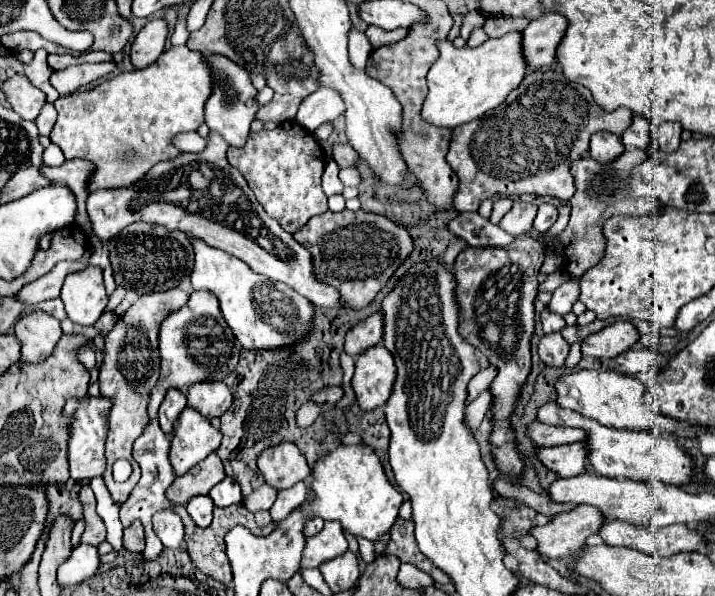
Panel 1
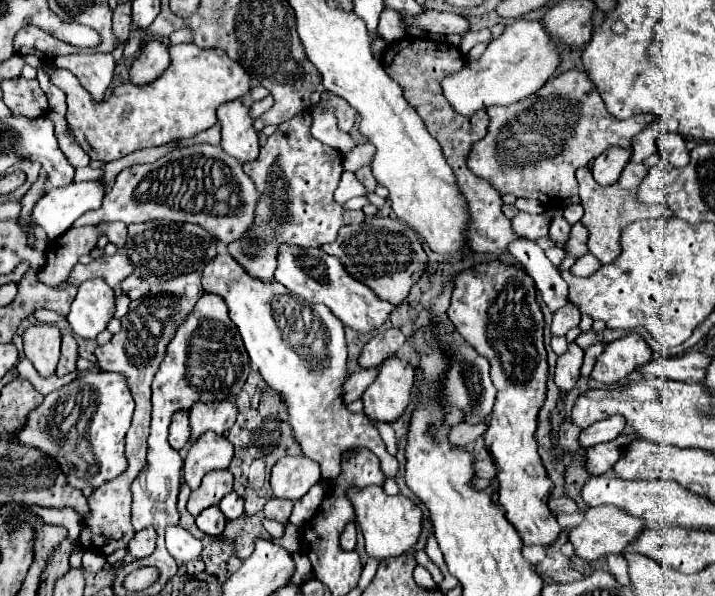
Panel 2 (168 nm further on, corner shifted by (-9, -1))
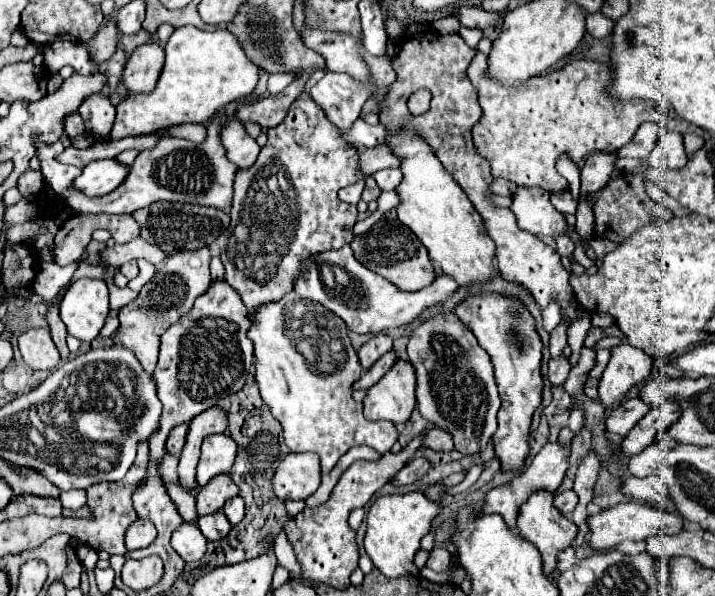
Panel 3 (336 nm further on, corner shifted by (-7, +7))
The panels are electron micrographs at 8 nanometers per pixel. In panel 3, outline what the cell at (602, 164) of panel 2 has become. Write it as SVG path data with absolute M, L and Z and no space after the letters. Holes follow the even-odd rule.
M595 153L589 155L585 161L585 167L581 169L581 195L589 195L595 193L599 189L603 189L609 181L609 177L613 175L613 163L615 163L615 155L613 153Z

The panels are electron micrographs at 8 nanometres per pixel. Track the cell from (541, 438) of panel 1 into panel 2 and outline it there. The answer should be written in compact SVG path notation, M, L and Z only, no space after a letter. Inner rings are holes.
M607 417L603 421L597 421L595 425L589 425L587 429L581 431L579 435L579 443L585 443L581 447L591 447L597 443L605 443L605 441L613 441L615 437L621 435L625 427L625 419L623 417Z

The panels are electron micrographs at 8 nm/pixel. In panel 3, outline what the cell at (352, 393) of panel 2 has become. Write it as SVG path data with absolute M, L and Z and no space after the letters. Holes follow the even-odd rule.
M395 351L385 353L369 371L365 371L365 373L361 375L361 379L353 385L353 389L369 389L371 385L375 385L375 383L393 367L395 361L397 361L397 353L395 353Z

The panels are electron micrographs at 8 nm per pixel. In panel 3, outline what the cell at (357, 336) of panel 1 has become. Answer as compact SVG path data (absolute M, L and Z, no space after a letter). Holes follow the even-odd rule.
M375 335L373 339L369 339L361 349L359 349L359 361L361 367L367 371L379 357L383 357L387 351L393 349L393 339L387 335Z

